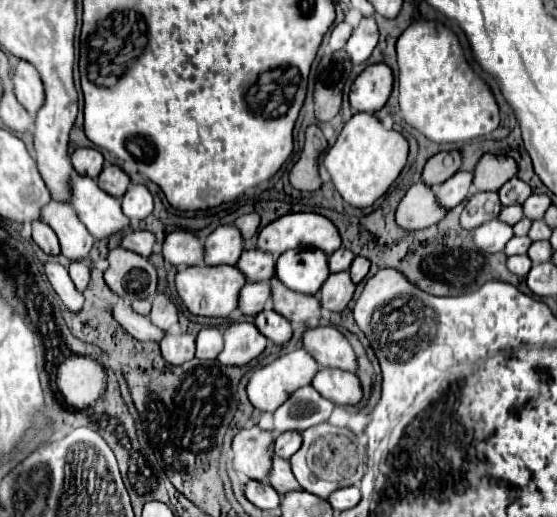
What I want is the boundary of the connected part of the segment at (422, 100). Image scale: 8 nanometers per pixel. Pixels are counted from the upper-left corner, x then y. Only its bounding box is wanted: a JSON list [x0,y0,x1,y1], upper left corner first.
[397,22,499,144]

